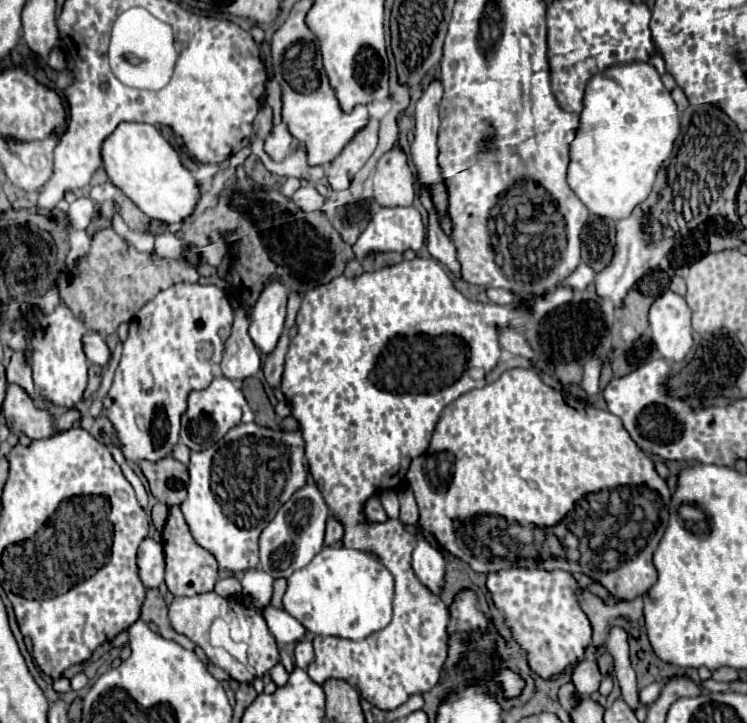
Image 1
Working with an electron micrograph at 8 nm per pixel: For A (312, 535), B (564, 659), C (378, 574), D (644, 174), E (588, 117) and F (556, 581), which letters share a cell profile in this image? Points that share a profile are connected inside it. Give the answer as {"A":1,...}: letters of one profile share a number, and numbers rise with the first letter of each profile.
{"A":1,"B":2,"C":3,"D":4,"E":4,"F":2}

